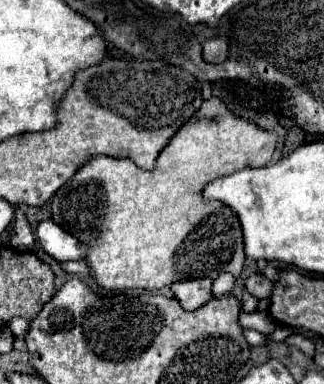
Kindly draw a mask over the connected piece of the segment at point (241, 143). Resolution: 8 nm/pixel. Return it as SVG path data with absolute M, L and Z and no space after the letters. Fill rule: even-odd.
M212 97L208 101L204 101L202 109L198 109L180 129L178 133L174 133L172 141L168 141L168 145L160 151L158 159L156 159L156 165L152 171L144 171L140 167L136 167L130 159L114 159L114 157L104 157L104 155L96 155L92 159L88 159L86 163L80 165L80 169L72 175L72 179L68 183L64 183L52 197L52 221L56 225L60 225L64 231L72 233L78 241L82 241L88 249L86 249L86 265L90 267L90 275L96 279L98 287L100 289L146 289L146 291L160 291L160 289L168 289L172 283L176 281L186 281L186 279L202 279L202 277L208 277L208 279L216 279L222 271L224 273L232 273L234 277L240 275L242 267L244 267L244 251L242 251L242 239L240 239L240 223L236 219L236 215L222 203L218 201L204 201L202 199L202 187L216 179L216 177L224 177L224 175L230 175L230 173L236 173L240 169L252 169L252 167L264 167L272 153L276 149L276 135L274 133L268 133L260 127L256 127L254 123L246 121L246 119L240 119L236 115L232 115L226 105Z

